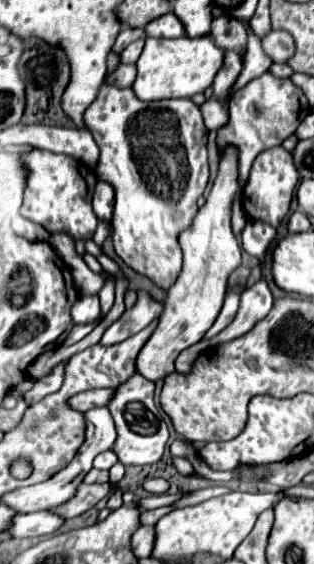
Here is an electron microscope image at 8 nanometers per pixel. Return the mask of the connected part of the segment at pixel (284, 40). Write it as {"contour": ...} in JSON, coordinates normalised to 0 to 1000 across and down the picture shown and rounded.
{"contour":[[[866,51],[834,66],[834,87],[873,112],[911,112],[936,98],[936,73],[924,59]]]}

